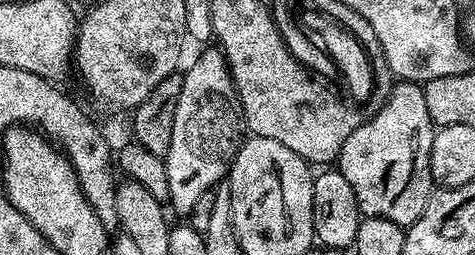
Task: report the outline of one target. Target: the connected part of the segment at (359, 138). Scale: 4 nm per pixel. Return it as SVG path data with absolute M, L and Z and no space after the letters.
M400 82L392 93L383 97L380 109L373 116L369 115L363 124L346 138L338 157L338 170L350 182L354 198L358 198L360 211L364 216L377 216L394 222L403 229L408 229L426 210L426 202L432 197L434 181L430 170L430 150L436 137L436 128L426 110L426 98L423 87L416 82Z

